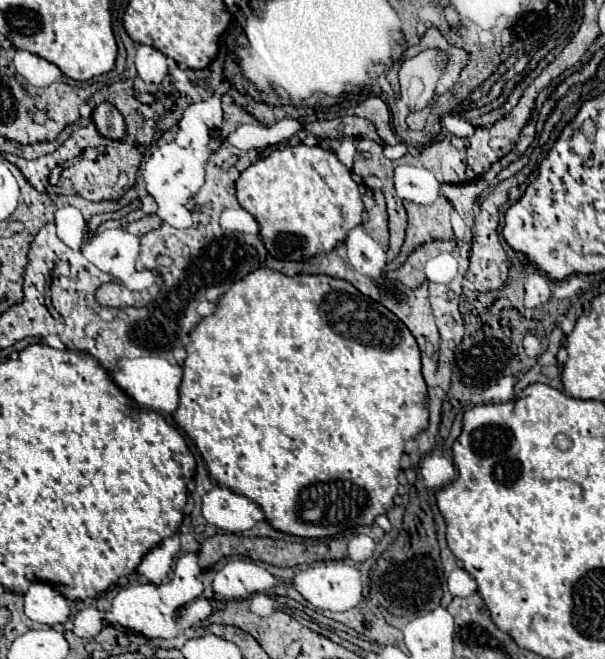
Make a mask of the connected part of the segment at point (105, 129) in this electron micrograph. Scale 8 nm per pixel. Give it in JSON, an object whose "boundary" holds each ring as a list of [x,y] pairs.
{"boundary":[[[107,102],[99,104],[99,106],[93,110],[91,120],[93,120],[93,124],[95,124],[99,136],[103,136],[103,138],[121,140],[121,138],[127,136],[127,126],[125,126],[123,114],[121,114],[115,106],[111,106],[111,104],[107,104]]]}

